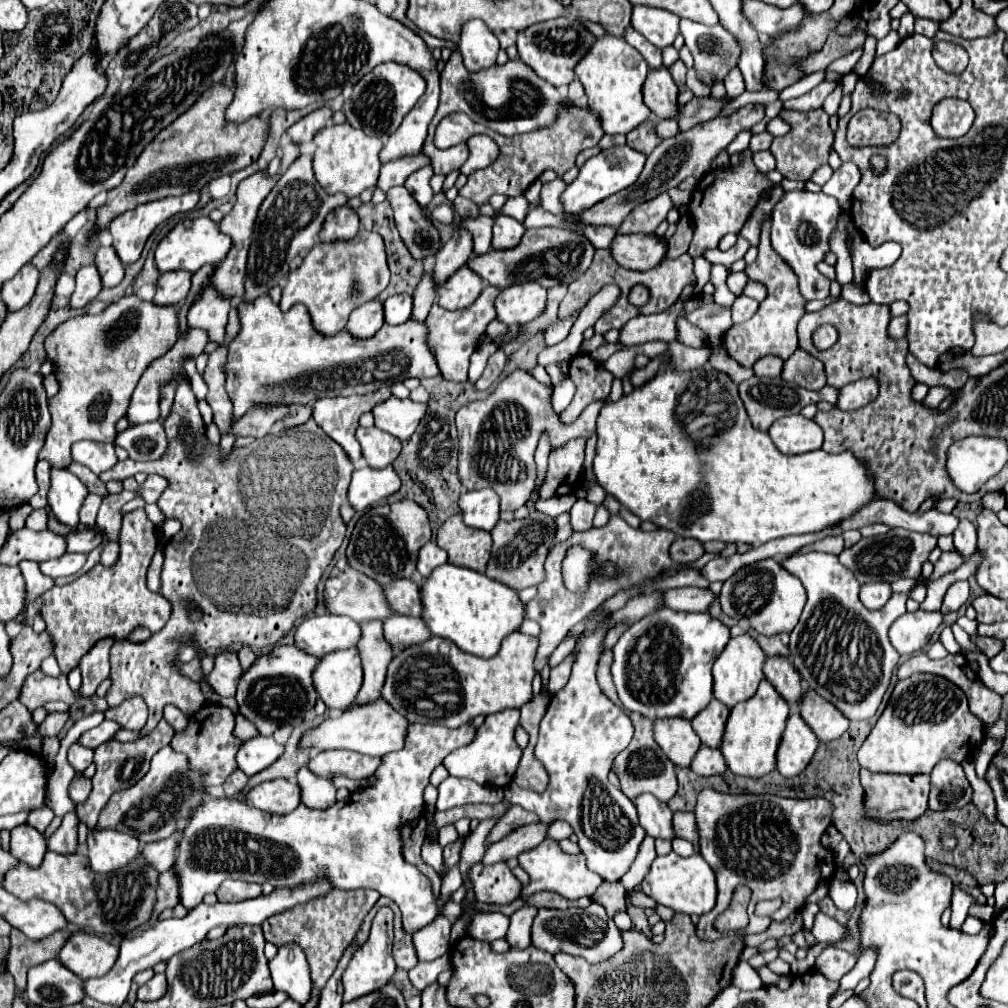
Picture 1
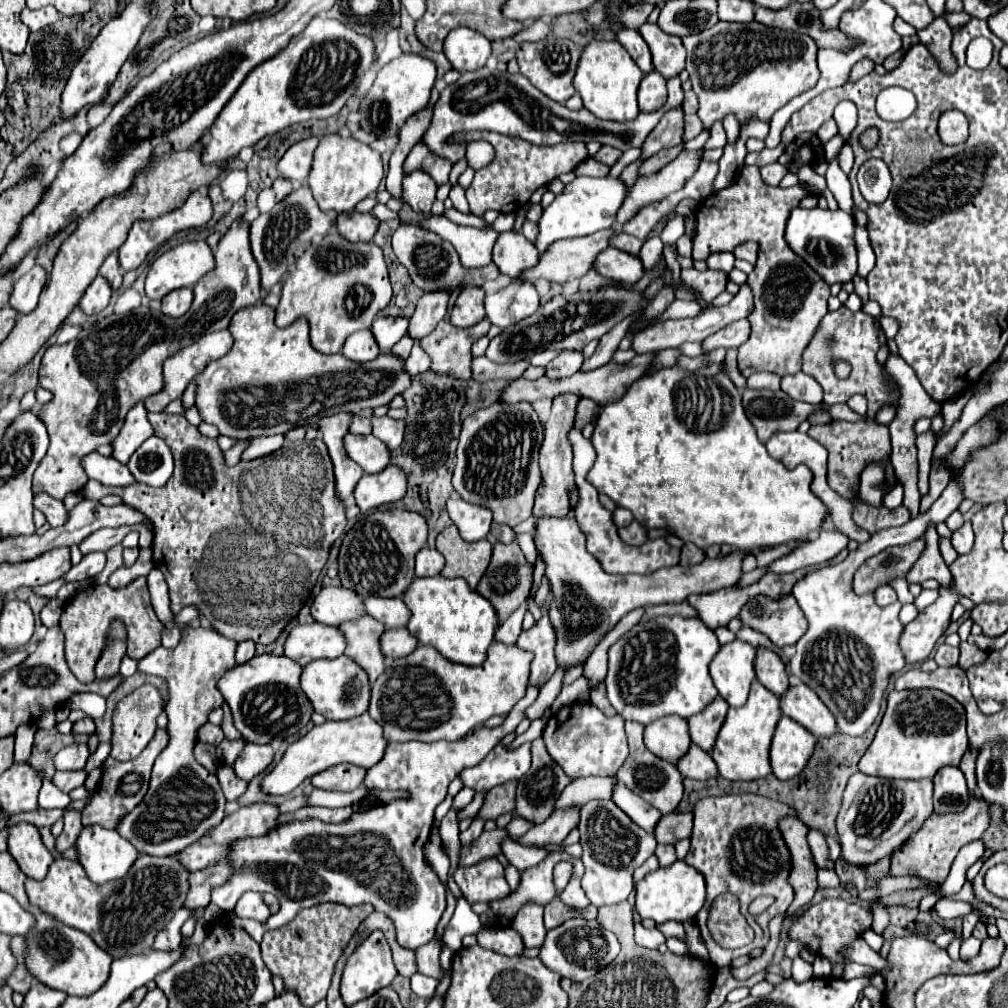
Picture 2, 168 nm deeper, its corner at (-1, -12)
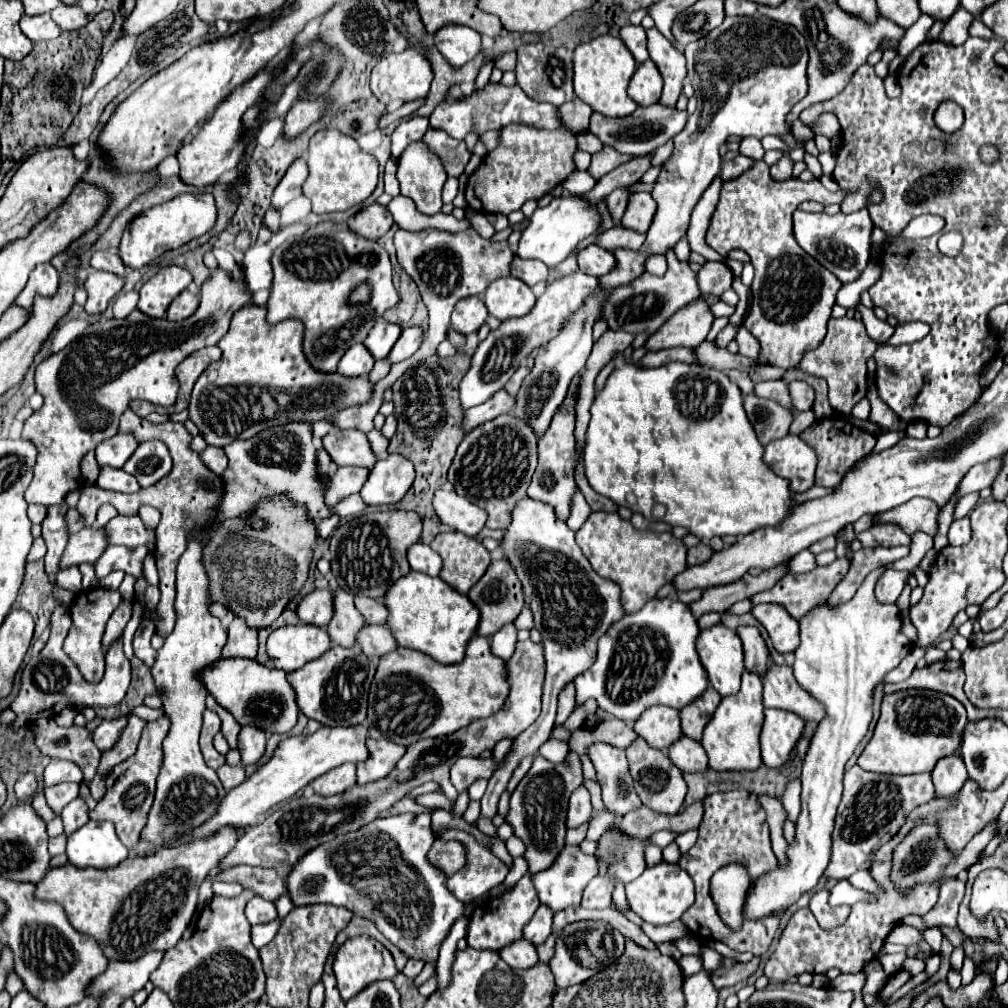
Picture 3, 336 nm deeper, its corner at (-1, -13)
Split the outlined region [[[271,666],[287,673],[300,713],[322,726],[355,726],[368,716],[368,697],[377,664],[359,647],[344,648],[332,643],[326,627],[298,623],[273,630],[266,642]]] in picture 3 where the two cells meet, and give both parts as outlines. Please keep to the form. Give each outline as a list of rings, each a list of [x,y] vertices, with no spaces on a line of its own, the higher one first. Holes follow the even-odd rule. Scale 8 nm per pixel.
[[[303,623],[277,627],[266,643],[271,666],[286,673],[316,660],[332,646],[326,627]]]
[[[332,643],[331,648],[301,668],[287,673],[287,681],[295,692],[300,713],[322,726],[355,726],[368,716],[368,697],[377,664],[359,647],[344,648]]]

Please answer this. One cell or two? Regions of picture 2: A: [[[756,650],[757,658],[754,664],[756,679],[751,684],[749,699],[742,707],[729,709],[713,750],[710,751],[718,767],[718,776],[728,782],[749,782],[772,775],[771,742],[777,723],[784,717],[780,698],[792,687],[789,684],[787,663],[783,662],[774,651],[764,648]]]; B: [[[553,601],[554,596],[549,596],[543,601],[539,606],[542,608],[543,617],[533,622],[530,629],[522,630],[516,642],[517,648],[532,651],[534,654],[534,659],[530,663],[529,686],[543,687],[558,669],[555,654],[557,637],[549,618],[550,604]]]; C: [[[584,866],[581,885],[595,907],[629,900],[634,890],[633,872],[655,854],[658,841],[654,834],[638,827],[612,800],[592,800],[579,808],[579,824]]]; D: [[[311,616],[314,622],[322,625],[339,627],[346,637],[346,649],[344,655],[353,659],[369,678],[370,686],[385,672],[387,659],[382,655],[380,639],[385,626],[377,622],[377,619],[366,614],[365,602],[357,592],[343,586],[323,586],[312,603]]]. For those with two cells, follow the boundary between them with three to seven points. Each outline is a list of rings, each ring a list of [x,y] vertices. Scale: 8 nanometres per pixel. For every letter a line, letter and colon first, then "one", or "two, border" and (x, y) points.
A: two, border (756, 677), (765, 687), (780, 697)
B: one
C: one
D: two, border (365, 614), (345, 621), (338, 626)

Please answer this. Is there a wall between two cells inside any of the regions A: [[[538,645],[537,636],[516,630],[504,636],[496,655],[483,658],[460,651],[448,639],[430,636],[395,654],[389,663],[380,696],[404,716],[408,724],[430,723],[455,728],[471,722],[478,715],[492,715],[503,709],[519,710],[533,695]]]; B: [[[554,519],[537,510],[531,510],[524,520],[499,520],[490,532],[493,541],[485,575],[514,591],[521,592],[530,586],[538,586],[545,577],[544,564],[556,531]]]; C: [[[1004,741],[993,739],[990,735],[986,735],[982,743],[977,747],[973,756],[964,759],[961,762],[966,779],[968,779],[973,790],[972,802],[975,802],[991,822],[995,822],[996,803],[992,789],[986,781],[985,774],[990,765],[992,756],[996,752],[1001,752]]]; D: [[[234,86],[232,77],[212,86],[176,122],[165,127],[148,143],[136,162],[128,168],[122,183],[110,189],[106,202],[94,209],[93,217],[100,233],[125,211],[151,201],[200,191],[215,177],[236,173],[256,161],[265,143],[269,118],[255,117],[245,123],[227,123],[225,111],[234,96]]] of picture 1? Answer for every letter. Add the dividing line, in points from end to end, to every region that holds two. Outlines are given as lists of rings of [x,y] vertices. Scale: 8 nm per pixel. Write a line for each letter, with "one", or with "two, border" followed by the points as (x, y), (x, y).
A: one
B: one
C: two, border (973, 756), (975, 772), (984, 778)
D: one

